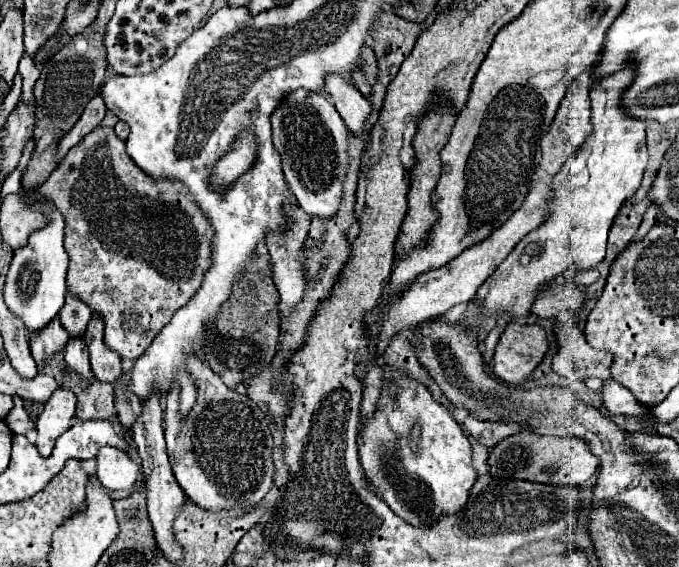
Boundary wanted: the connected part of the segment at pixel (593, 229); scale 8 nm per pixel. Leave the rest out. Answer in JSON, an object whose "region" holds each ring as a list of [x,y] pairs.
{"region":[[[622,70],[620,74],[614,74],[612,78],[594,84],[590,92],[592,124],[594,124],[592,138],[588,138],[588,142],[580,148],[580,154],[576,154],[576,158],[566,162],[562,170],[552,178],[552,198],[548,202],[546,220],[536,230],[526,234],[518,242],[518,246],[508,254],[508,258],[494,270],[494,274],[480,286],[478,302],[482,302],[488,312],[500,316],[506,310],[510,310],[514,314],[512,322],[524,322],[530,316],[530,306],[540,286],[544,286],[546,282],[562,274],[566,268],[570,268],[574,260],[578,260],[578,268],[586,268],[586,270],[594,268],[598,262],[604,260],[608,226],[612,226],[612,220],[618,214],[624,200],[638,190],[648,160],[646,134],[644,134],[646,124],[632,122],[632,118],[624,118],[624,114],[620,114],[620,90],[624,90],[630,78],[632,78],[632,70]]]}

